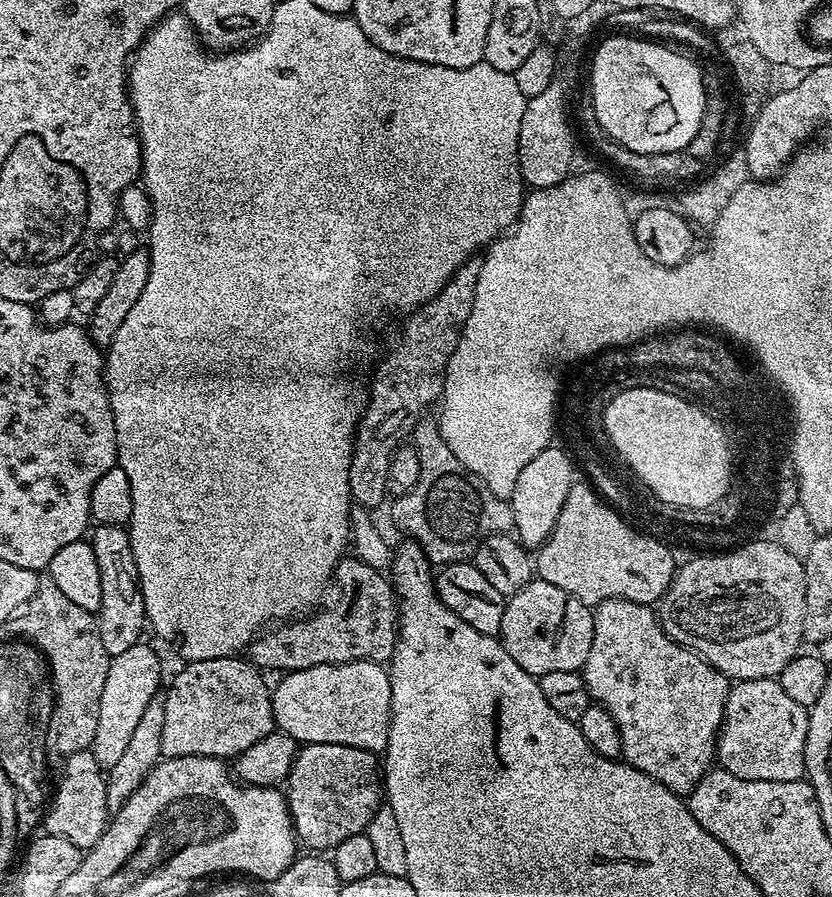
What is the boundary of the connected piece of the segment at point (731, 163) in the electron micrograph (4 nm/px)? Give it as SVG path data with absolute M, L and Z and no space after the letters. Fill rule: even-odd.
M738 148L718 167L710 177L703 177L697 181L694 190L686 190L680 196L668 196L662 190L652 190L656 192L644 192L642 190L632 190L626 192L624 196L624 209L629 219L634 220L645 210L671 210L674 214L679 214L686 221L693 222L697 228L710 230L713 226L720 224L719 216L724 216L728 212L729 202L733 201L735 195L753 186L755 179L750 175L747 164L747 154L745 149Z

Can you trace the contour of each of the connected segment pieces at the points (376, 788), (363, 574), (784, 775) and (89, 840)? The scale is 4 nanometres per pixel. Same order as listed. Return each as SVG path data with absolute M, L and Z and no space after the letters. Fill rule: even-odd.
M305 744L297 751L296 761L292 767L292 772L286 781L286 795L288 798L288 808L292 811L292 825L296 828L296 838L301 845L304 844L308 850L333 850L340 843L351 835L363 833L368 827L370 818L382 806L382 764L377 753L358 750L354 746L338 746L337 744Z
M348 554L336 565L334 582L329 583L322 603L315 611L303 618L292 618L269 628L272 628L269 632L261 631L246 649L247 659L261 670L280 668L281 673L286 673L306 670L310 666L341 664L355 660L388 662L392 659L392 651L396 645L398 601L391 579L381 569L367 565L355 554Z
M779 679L742 680L733 683L728 690L728 701L724 707L724 727L718 737L718 764L730 774L747 780L762 782L794 782L806 776L804 755L808 733L809 709L798 706L782 690Z
M90 750L70 754L70 758L63 761L61 768L64 769L60 772L60 785L56 788L56 797L51 797L43 815L43 831L49 836L74 842L78 849L93 848L110 823L110 809L107 804L108 777L105 769L100 767Z

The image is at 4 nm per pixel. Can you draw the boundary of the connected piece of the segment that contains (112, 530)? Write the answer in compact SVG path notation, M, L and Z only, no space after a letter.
M96 524L90 532L90 543L94 558L98 558L98 574L102 574L102 606L98 613L102 646L106 646L109 657L113 657L130 650L130 646L141 643L143 636L140 635L144 628L146 632L138 566L134 562L134 550L127 527L119 524Z

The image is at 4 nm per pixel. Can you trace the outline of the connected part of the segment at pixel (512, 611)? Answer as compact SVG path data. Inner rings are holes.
M534 578L522 590L507 597L498 637L505 650L534 677L554 674L554 670L580 672L594 642L593 609L574 594Z

